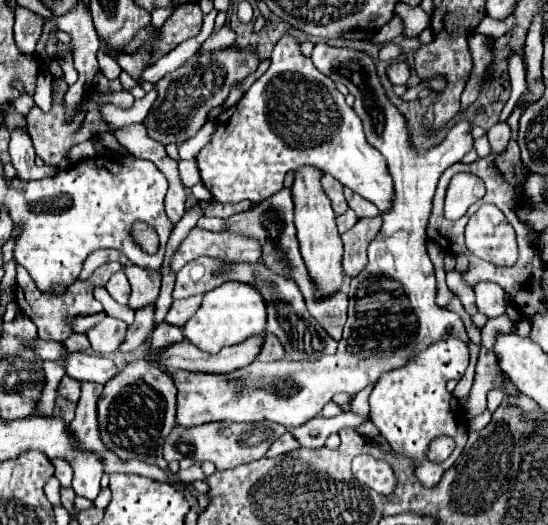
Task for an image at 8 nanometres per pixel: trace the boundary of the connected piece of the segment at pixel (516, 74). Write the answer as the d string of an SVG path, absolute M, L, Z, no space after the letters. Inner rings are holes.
M511 53L508 60L508 73L511 85L511 94L501 111L501 121L507 121L507 117L511 115L518 99L526 89L525 69L522 58L515 53Z

